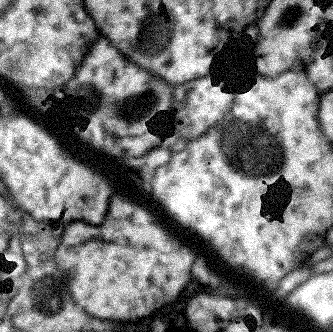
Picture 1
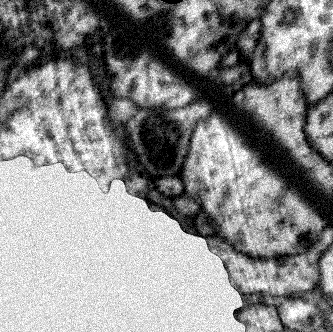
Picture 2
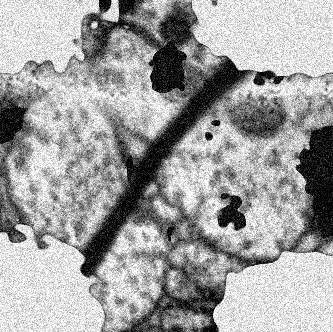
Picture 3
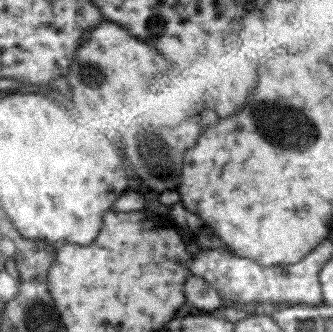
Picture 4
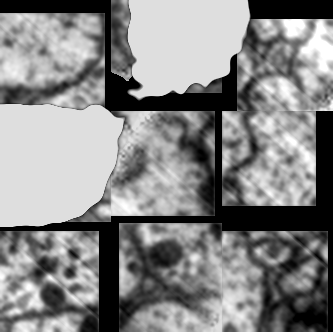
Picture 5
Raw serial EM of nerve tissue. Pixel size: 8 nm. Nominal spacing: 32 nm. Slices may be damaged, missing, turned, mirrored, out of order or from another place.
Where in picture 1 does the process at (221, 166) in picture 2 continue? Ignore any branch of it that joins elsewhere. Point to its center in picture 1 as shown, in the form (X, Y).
(243, 206)

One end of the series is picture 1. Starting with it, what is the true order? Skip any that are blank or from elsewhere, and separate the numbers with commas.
1, 2, 3, 4, 5

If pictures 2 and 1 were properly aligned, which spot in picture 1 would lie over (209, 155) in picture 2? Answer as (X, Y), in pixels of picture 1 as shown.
(172, 199)

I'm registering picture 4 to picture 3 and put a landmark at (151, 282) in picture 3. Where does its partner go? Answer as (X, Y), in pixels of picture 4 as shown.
(171, 289)

